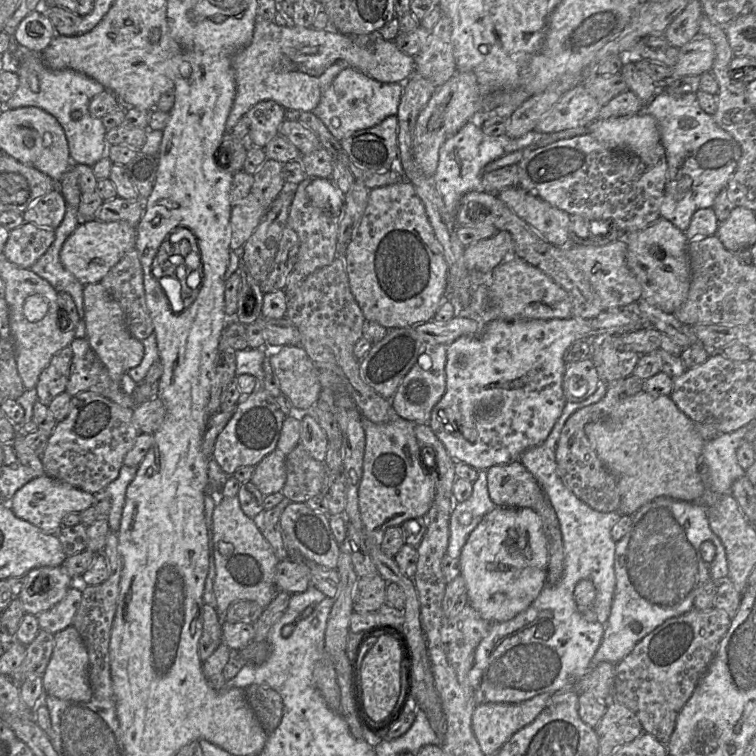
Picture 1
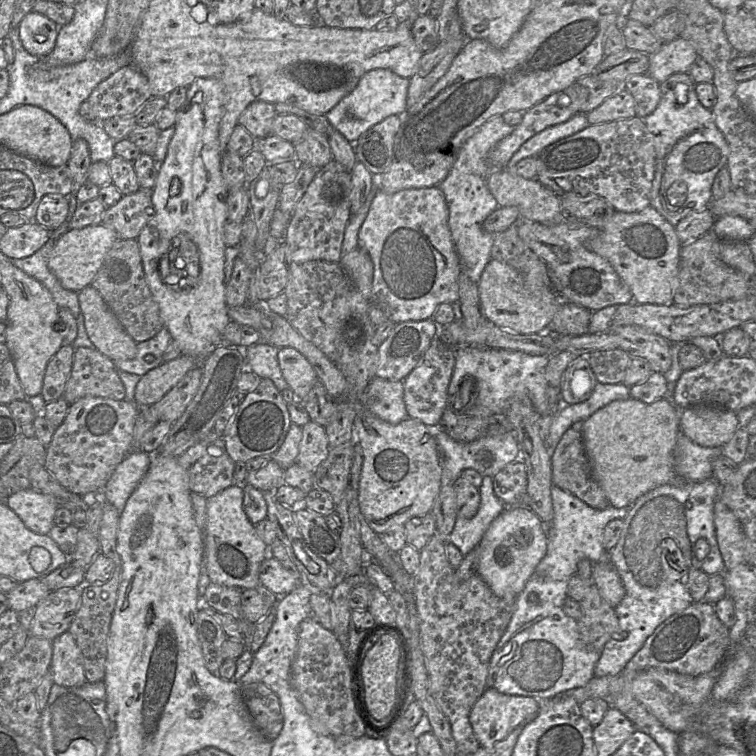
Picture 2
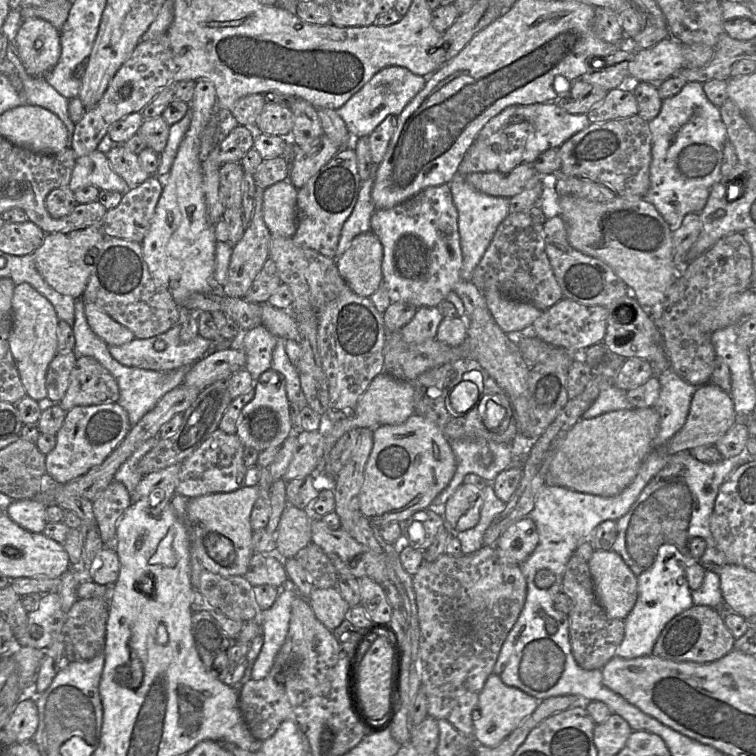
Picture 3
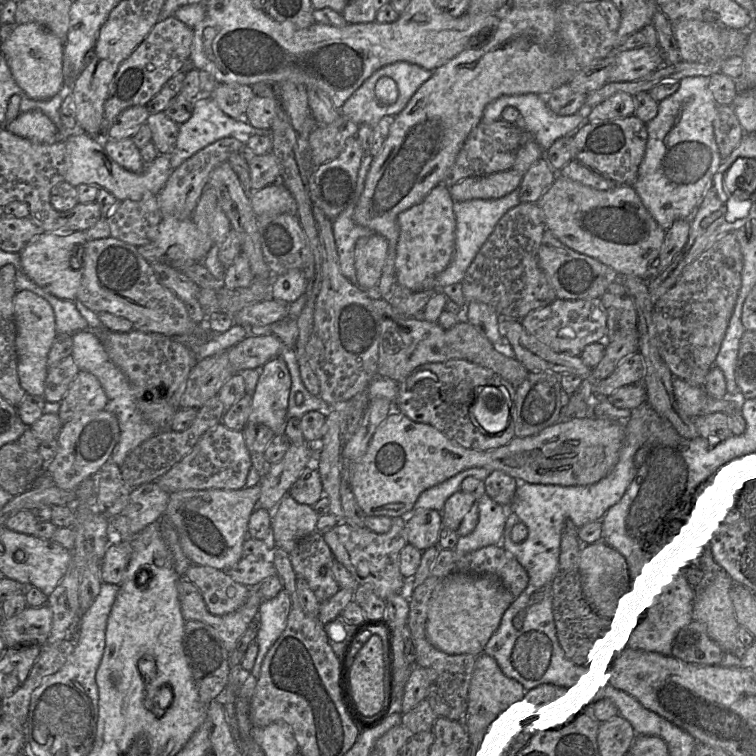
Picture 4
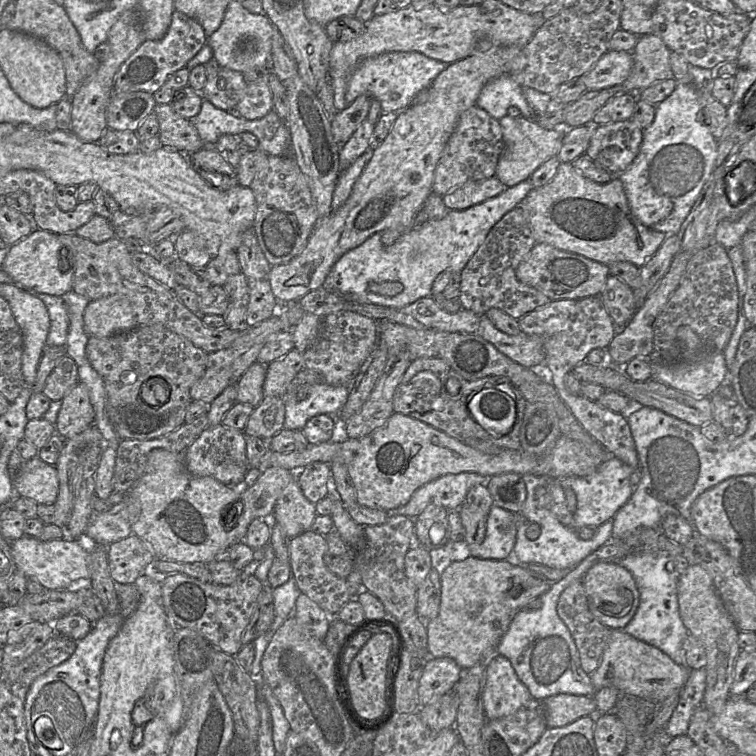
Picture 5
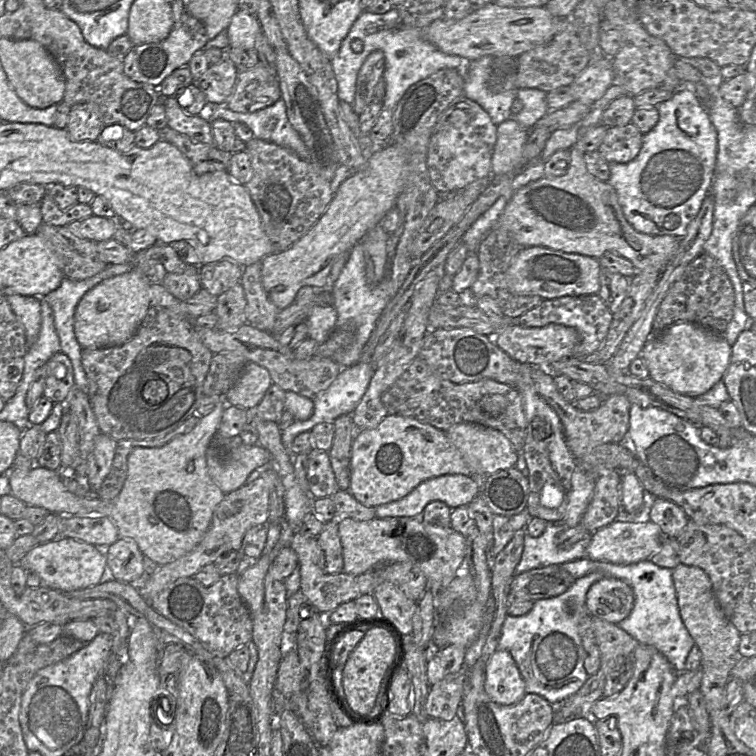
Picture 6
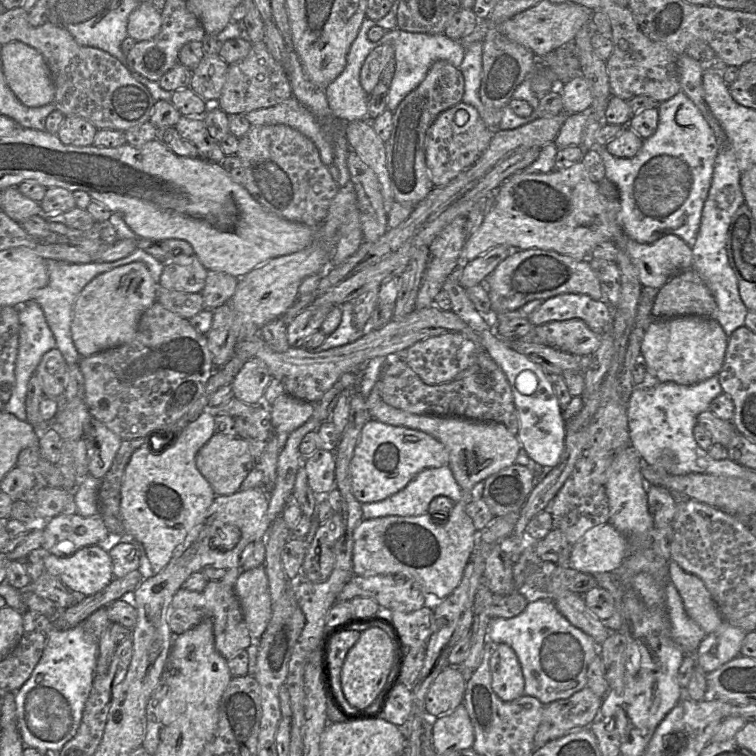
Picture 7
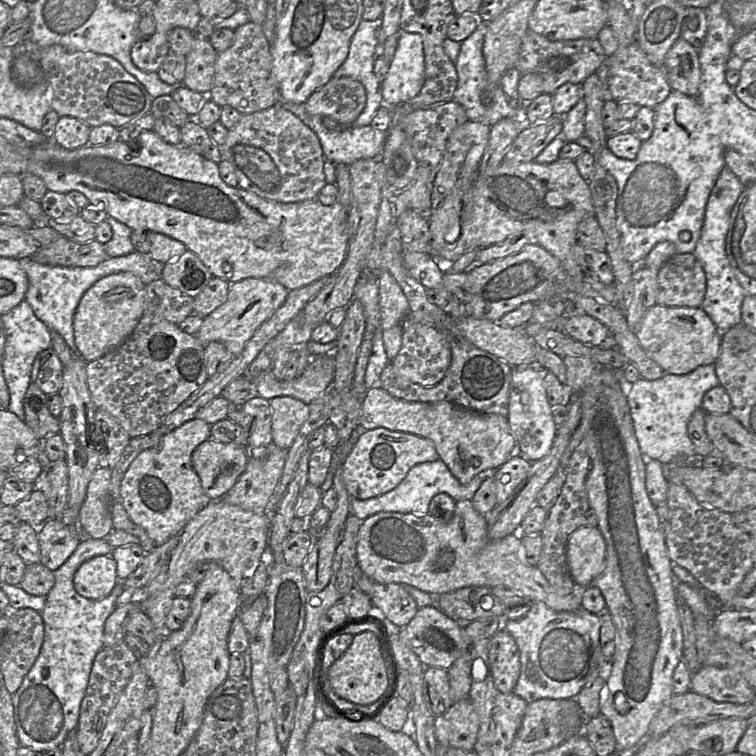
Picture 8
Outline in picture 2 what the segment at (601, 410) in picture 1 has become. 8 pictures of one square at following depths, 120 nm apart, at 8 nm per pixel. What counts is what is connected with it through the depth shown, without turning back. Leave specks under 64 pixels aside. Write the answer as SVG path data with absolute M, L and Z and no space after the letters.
M582 423L573 424L563 434L552 454L552 484L577 496L592 508L604 510L610 503L591 475L589 460L585 452L582 437Z

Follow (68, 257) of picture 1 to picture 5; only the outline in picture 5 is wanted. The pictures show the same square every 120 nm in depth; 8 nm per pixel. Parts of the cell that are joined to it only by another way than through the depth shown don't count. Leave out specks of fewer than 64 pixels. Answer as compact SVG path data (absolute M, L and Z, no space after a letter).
M34 229L30 235L8 248L2 264L3 271L19 288L61 297L73 289L74 277L72 266L69 266L68 271L59 266L58 252L62 247L59 234Z

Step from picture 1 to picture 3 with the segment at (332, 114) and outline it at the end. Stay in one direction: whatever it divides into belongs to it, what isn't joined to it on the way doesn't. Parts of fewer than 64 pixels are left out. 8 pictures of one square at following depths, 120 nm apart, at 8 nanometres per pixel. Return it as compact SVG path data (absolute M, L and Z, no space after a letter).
M389 66L378 71L344 105L336 110L354 138L367 137L388 115L398 116L423 89L427 77L412 73L401 66Z

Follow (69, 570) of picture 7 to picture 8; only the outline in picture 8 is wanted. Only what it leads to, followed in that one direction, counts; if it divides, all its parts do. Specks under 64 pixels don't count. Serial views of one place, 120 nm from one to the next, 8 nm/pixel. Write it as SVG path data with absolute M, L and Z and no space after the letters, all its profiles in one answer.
M100 555L84 562L74 575L77 593L91 600L111 594L118 583L117 563L111 555Z

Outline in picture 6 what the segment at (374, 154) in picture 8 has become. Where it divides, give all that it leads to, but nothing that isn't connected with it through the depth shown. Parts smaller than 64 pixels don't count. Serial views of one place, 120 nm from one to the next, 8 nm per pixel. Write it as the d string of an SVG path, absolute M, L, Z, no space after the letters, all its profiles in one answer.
M282 98L266 108L251 113L235 112L225 105L207 103L198 115L208 122L223 119L232 124L245 124L255 138L291 149L301 159L309 161L309 151L289 122Z

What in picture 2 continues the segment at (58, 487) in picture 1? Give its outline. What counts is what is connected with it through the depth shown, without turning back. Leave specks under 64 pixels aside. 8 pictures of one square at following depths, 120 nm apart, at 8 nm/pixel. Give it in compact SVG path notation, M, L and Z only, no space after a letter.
M31 488L10 495L6 504L28 529L37 534L50 532L54 526L55 512L60 507L54 496Z

